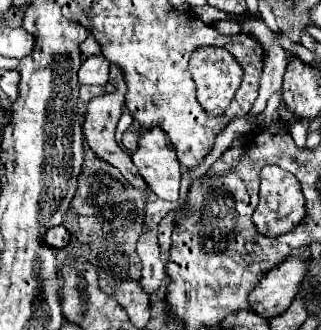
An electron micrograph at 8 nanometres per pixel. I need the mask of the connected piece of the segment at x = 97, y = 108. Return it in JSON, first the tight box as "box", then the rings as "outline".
{"box":[84,63,148,195],"outline":[[[110,63],[110,83],[116,87],[114,93],[110,93],[110,95],[106,93],[106,95],[102,95],[102,97],[94,97],[94,99],[88,103],[86,119],[84,119],[84,135],[86,135],[88,145],[92,147],[92,151],[94,151],[98,157],[102,157],[102,159],[108,161],[110,165],[114,165],[114,167],[124,175],[124,179],[126,179],[132,187],[140,189],[140,193],[146,195],[146,193],[148,193],[146,181],[140,177],[140,173],[138,173],[136,165],[132,163],[132,159],[116,145],[116,139],[114,139],[116,123],[118,123],[118,119],[120,119],[120,115],[122,115],[122,109],[124,109],[124,95],[126,95],[124,75],[122,75],[122,69],[120,69],[116,63]]]}

